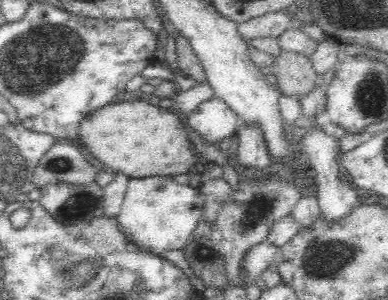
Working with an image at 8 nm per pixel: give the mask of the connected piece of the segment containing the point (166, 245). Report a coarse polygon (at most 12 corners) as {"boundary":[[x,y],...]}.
{"boundary":[[170,177],[132,178],[117,217],[156,255],[181,249],[202,193]]}

